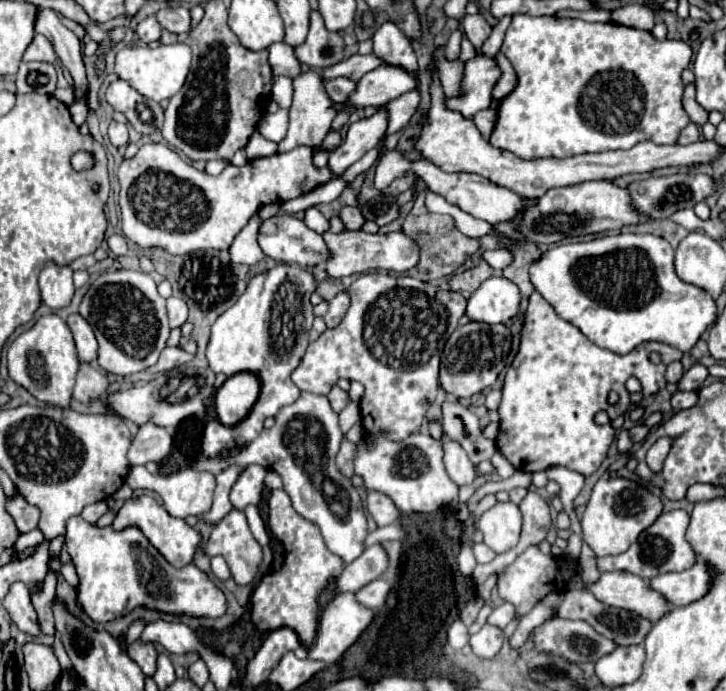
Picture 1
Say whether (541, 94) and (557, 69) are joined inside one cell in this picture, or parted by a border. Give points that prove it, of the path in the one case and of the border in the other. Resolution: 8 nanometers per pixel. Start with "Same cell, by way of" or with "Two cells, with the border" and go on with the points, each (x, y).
Same cell, by way of (552, 79)

